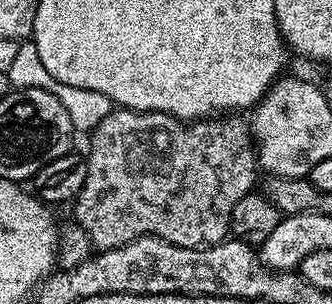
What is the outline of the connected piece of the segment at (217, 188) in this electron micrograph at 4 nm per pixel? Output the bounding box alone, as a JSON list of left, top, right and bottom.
[75,108,259,251]

